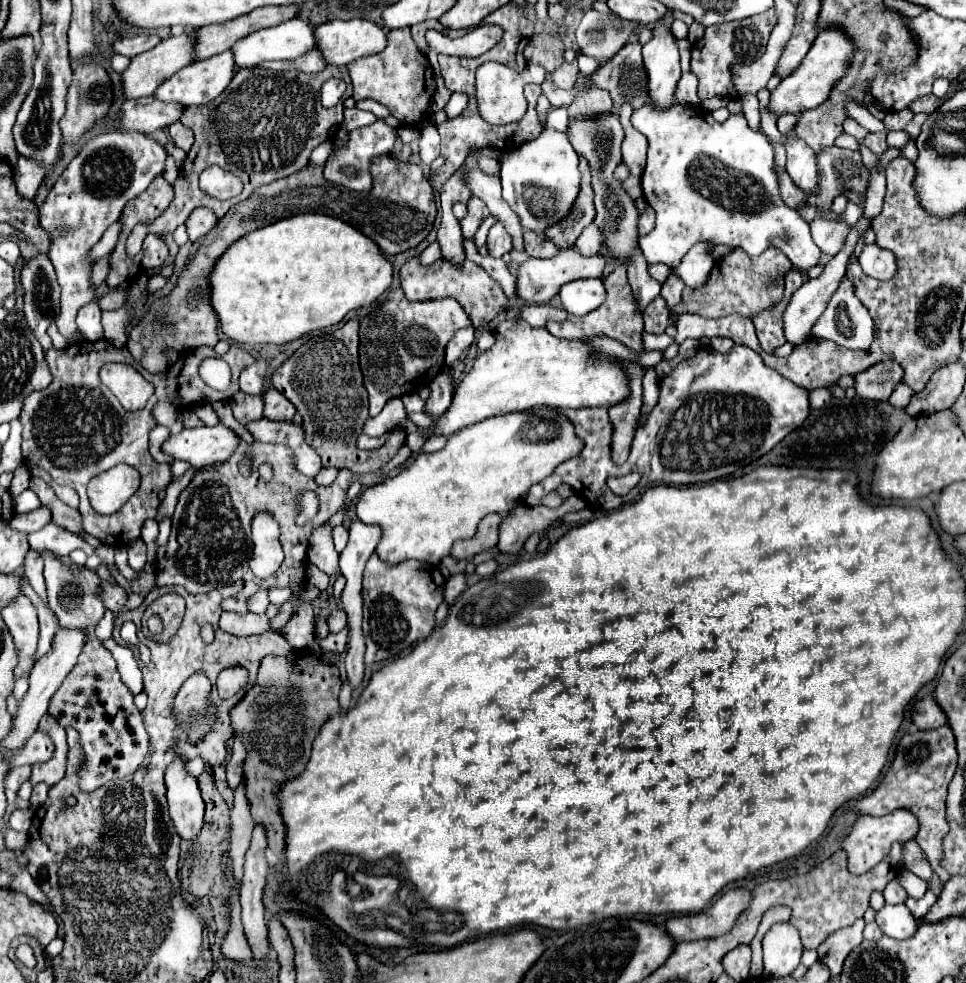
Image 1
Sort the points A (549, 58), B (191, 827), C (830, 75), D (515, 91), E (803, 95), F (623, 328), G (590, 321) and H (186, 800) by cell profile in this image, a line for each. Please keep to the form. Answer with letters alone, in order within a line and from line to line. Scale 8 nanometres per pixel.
A
B H
C E
D
F G

